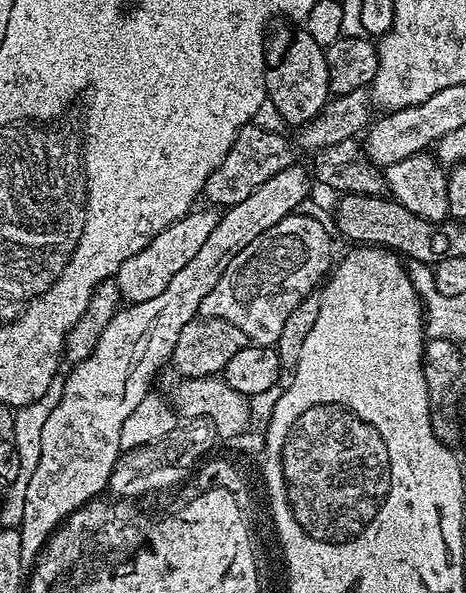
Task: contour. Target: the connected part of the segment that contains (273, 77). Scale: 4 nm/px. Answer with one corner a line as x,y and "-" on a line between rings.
285,25
289,27
281,27
277,32
270,34
268,36
267,42
265,44
265,93
267,99
274,103
276,109
278,109
279,113
282,114
283,121
290,128
296,129
298,127
303,126
307,121
311,121
314,117
317,116
318,113
321,112
325,108
326,103
329,102
331,98
331,92
329,90
329,74
327,73
327,57
325,56
325,48
321,47
318,42
311,37
310,33
304,29
298,29
296,31
296,26
293,25

